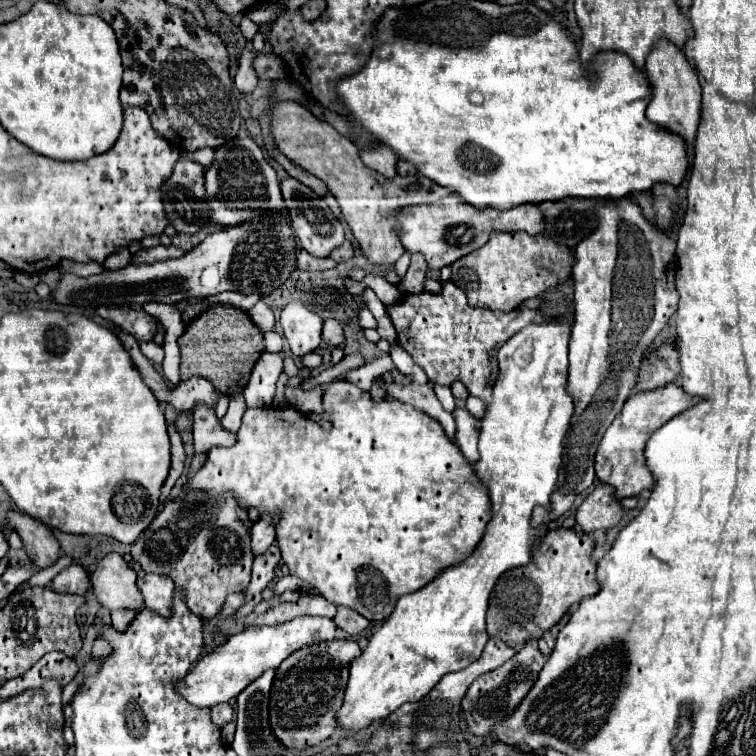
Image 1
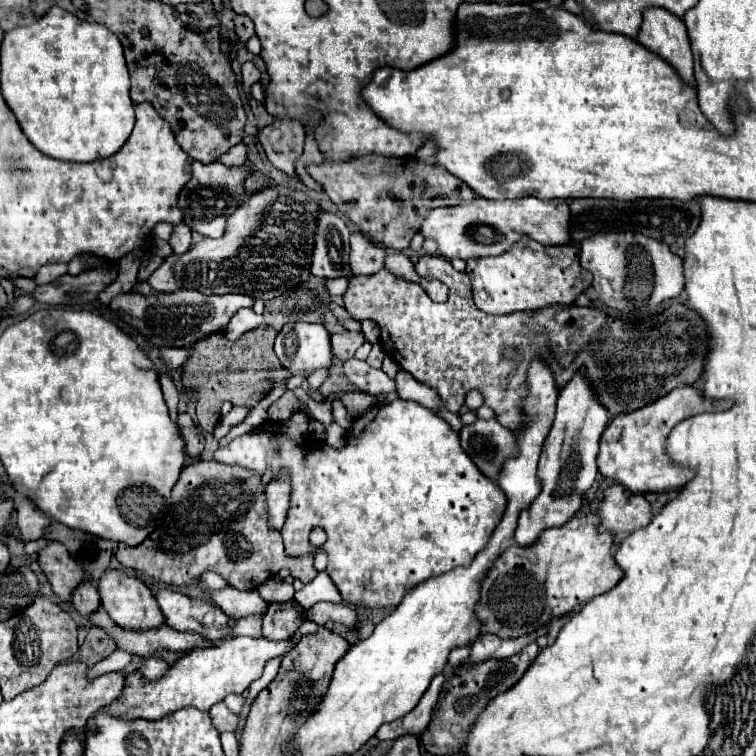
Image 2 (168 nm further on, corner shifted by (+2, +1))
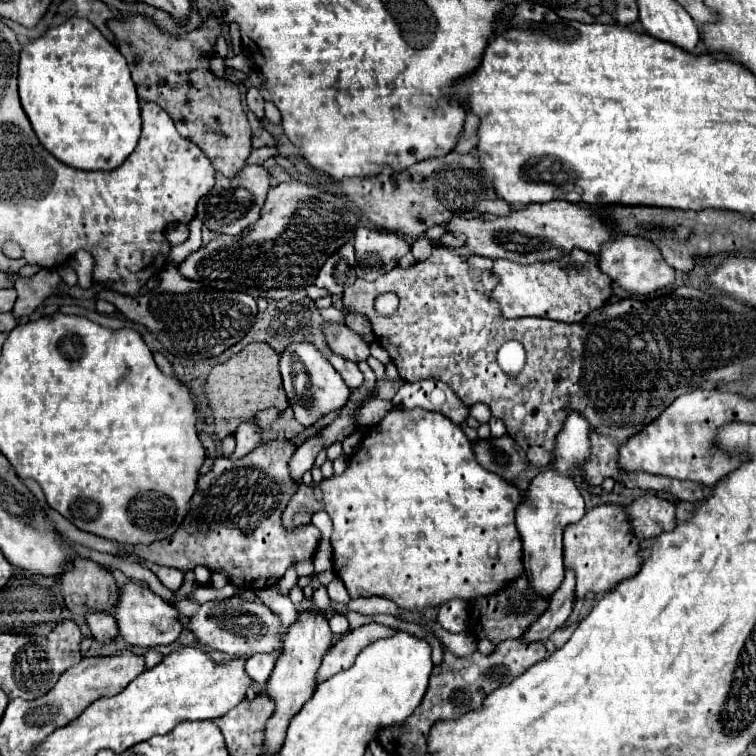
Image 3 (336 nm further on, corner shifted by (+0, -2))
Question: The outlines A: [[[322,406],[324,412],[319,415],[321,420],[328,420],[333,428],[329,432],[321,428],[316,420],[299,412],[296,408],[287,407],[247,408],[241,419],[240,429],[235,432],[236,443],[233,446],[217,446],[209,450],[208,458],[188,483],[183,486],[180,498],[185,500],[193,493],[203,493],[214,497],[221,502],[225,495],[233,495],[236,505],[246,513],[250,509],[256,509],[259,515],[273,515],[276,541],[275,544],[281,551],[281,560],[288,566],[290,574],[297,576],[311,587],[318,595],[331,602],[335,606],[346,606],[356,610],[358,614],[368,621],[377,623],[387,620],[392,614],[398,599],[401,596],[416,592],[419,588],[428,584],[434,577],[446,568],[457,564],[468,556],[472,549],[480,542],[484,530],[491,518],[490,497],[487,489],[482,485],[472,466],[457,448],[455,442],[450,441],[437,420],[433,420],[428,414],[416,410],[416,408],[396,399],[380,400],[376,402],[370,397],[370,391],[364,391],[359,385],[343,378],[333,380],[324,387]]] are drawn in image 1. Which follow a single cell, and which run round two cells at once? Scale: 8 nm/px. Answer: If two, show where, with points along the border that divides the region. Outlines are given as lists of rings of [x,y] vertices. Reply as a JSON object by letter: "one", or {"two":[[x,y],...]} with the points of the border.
{"A":"one"}

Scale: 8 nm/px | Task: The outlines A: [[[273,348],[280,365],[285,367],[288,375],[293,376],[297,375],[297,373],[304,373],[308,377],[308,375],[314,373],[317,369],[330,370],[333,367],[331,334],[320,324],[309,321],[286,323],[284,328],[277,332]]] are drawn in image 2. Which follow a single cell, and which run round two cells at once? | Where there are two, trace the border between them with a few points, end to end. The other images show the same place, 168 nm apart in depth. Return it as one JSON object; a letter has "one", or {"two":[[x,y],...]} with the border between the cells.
{"A":"one"}

